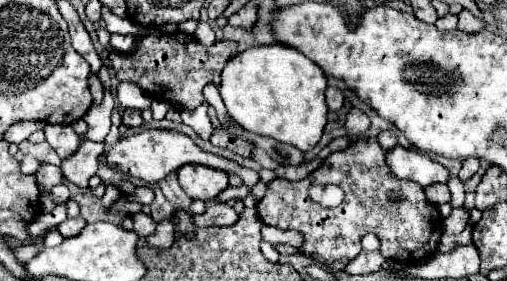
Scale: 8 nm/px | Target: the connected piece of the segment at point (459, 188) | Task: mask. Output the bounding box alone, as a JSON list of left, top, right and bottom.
[448,176,464,208]

